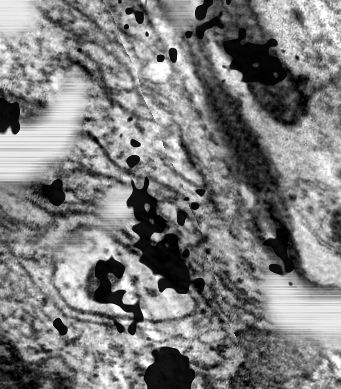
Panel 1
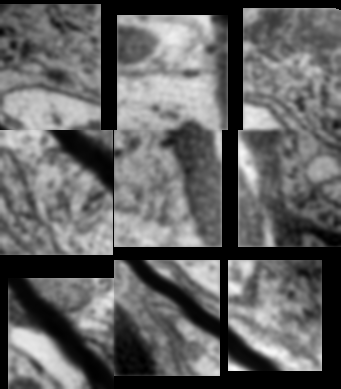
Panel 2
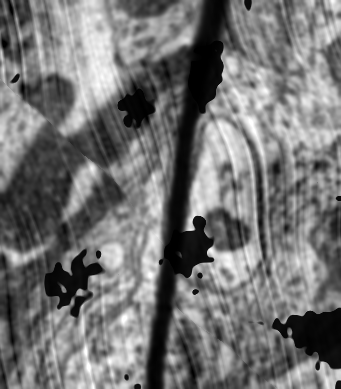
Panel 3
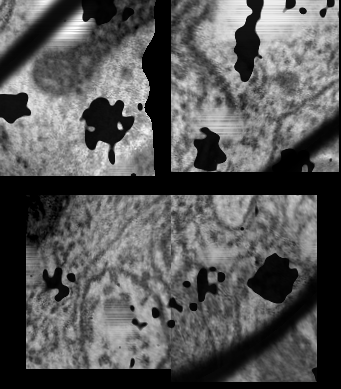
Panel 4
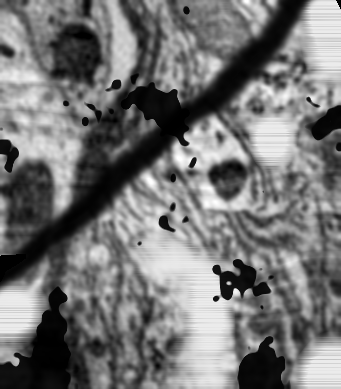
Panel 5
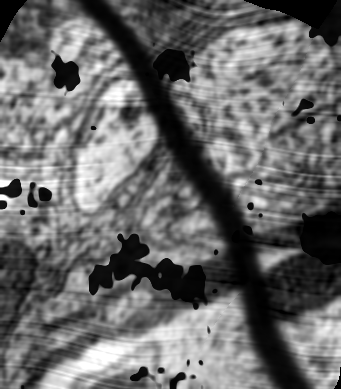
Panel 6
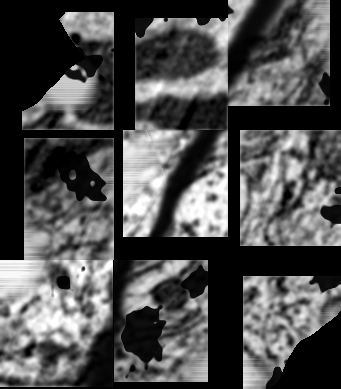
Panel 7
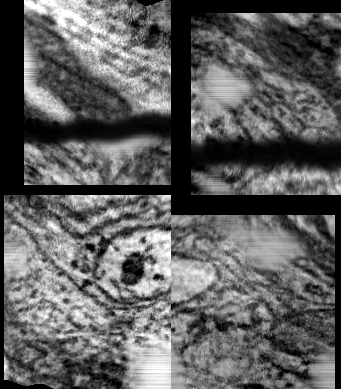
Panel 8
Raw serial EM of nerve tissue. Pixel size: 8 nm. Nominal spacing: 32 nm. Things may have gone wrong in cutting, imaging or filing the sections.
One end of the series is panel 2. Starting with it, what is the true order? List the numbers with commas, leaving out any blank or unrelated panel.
2, 3, 1, 5, 7, 8, 4, 6

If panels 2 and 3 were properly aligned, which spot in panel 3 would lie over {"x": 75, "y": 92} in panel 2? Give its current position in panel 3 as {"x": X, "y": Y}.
{"x": 263, "y": 190}

